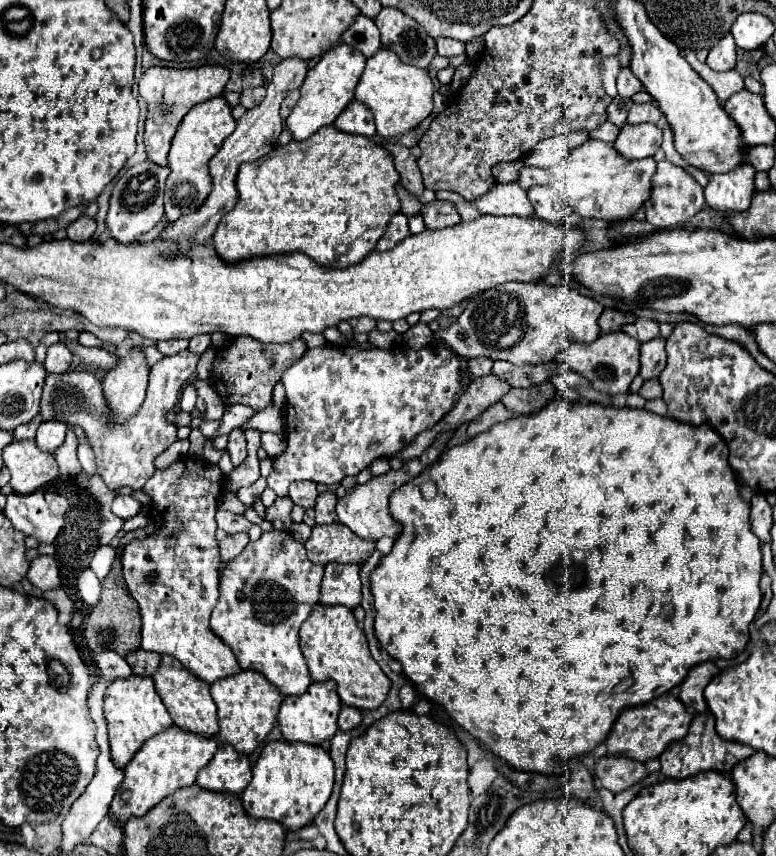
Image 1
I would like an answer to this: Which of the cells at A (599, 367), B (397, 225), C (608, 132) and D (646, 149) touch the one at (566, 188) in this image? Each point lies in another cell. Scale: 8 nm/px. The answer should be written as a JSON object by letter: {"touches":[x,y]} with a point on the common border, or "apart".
{"A":"apart","B":"apart","C":{"touches":[602,141]},"D":{"touches":[626,158]}}

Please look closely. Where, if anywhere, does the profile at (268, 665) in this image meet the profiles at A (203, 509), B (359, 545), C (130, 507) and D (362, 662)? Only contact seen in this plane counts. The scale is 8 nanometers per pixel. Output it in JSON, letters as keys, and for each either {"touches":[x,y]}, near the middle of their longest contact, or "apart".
{"A":{"touches":[215,633]},"B":{"touches":[309,557]},"C":"apart","D":{"touches":[300,644]}}

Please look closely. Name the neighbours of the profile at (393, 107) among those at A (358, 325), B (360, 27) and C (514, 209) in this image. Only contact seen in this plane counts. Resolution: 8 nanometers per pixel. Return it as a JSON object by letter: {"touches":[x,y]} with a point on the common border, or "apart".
{"A":"apart","B":{"touches":[374,52]},"C":"apart"}

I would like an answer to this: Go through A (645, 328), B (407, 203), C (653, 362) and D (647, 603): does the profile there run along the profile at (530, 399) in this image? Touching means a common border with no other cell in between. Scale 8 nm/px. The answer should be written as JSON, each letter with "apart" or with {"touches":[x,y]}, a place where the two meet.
{"A":"apart","B":"apart","C":"apart","D":{"touches":[535,411]}}

